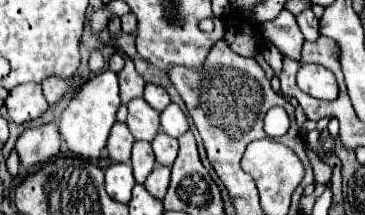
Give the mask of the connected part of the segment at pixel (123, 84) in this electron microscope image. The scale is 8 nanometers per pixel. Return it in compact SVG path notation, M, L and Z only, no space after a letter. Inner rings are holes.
M131 59L125 61L125 67L117 73L117 77L119 77L119 87L121 87L119 95L121 95L121 103L123 103L123 105L127 105L131 99L143 95L145 81L143 81L143 77L135 71Z

